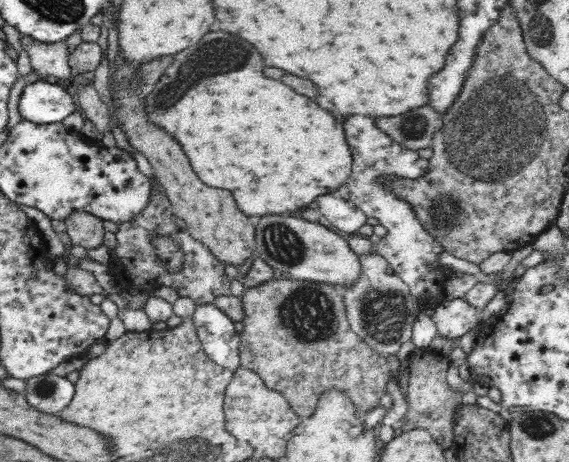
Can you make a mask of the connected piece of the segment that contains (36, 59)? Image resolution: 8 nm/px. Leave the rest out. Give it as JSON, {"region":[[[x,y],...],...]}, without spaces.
{"region":[[[35,40],[27,50],[32,68],[42,80],[61,81],[71,75],[73,62],[68,47],[65,41],[46,43]]]}

